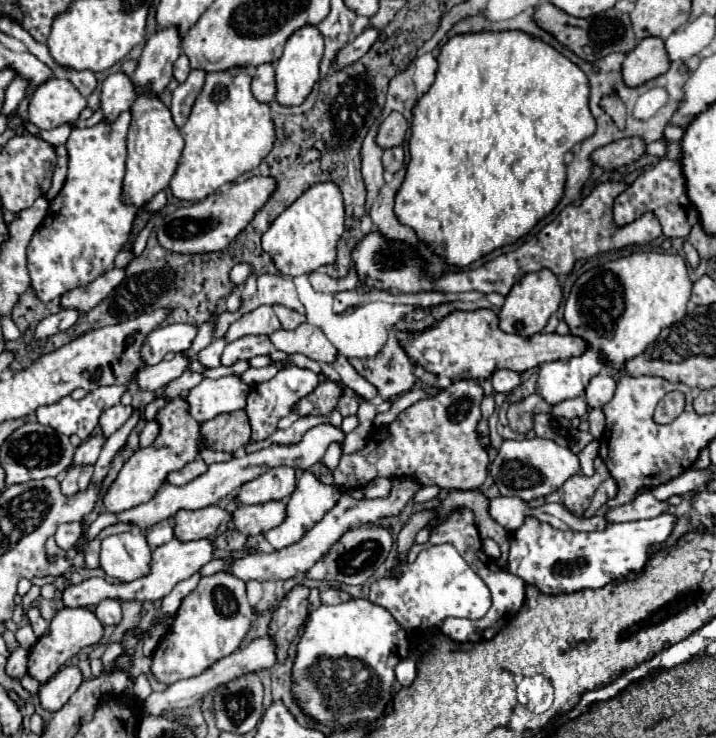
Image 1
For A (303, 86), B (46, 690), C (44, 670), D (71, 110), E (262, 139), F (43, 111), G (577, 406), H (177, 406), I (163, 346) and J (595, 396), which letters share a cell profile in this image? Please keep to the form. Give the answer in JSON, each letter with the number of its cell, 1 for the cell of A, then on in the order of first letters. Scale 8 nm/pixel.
{"A":1,"B":2,"C":3,"D":4,"E":5,"F":4,"G":6,"H":7,"I":8,"J":9}

